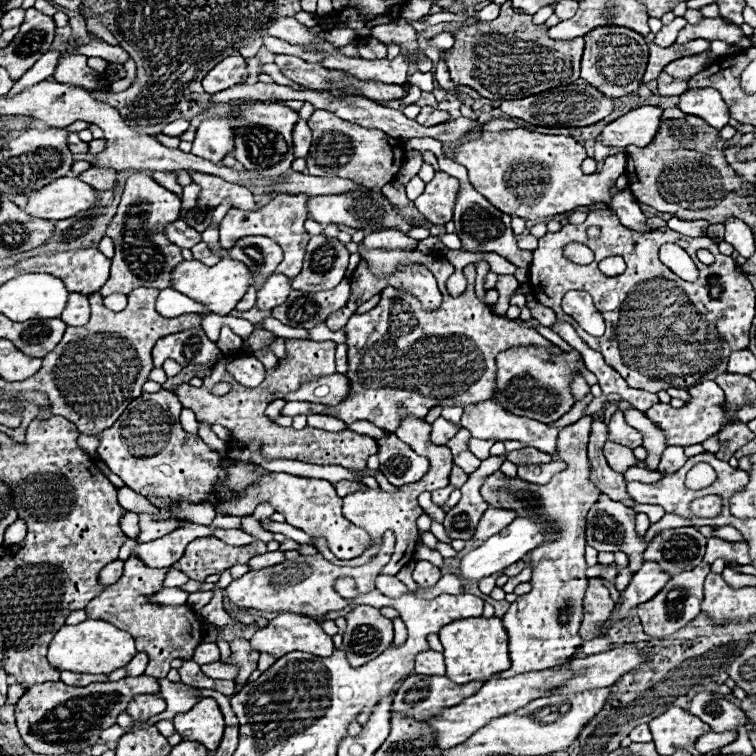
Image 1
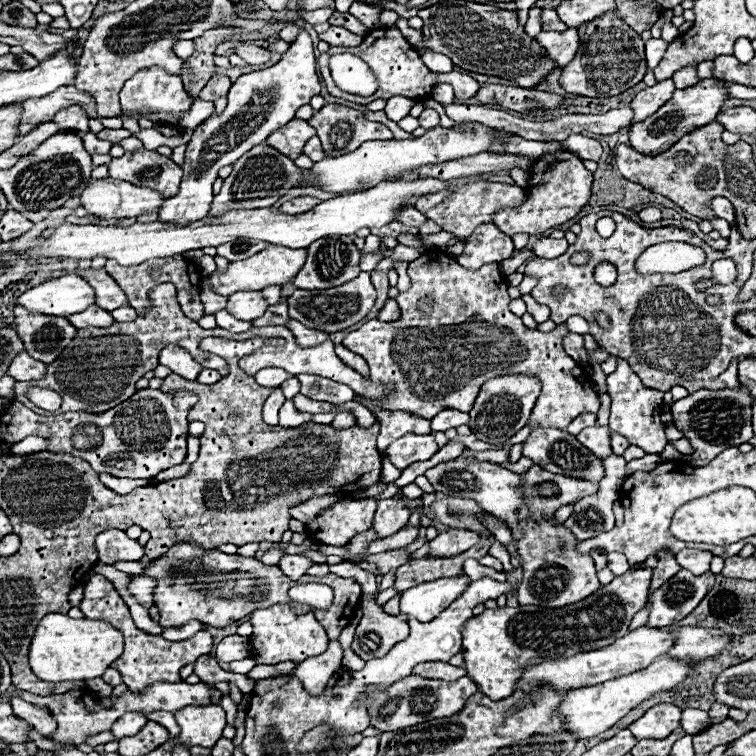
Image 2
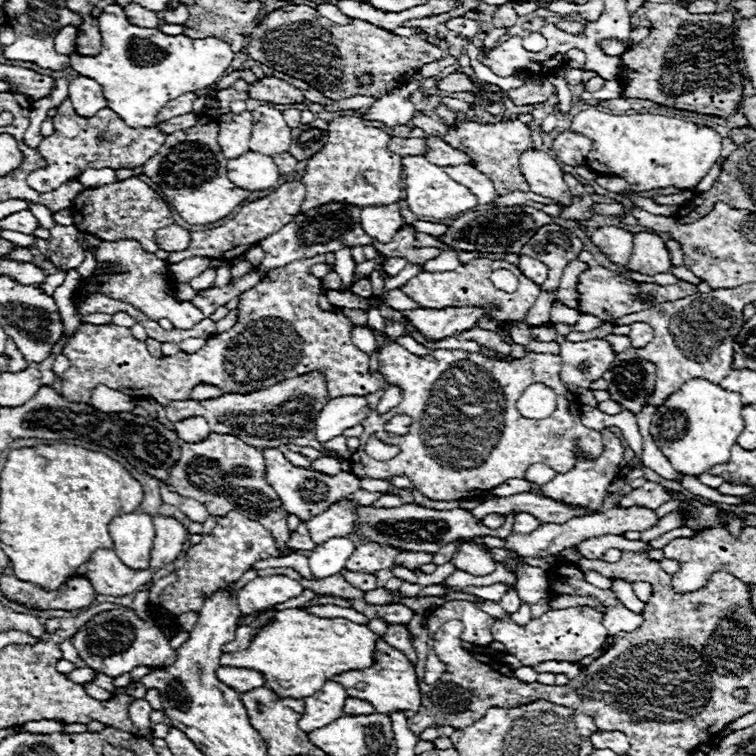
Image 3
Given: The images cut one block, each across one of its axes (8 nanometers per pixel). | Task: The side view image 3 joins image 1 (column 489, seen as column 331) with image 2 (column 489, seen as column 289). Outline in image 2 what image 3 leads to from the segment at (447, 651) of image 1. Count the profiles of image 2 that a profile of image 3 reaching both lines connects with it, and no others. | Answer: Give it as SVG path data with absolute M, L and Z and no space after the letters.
M632 568L626 574L616 576L610 584L600 586L600 590L588 596L586 600L580 600L564 608L544 608L544 606L534 606L534 604L516 606L516 608L500 608L500 610L486 608L484 614L470 618L470 624L466 624L462 654L464 654L468 676L478 684L480 692L490 696L492 700L504 700L514 692L514 686L524 674L526 666L570 658L578 652L590 652L594 648L604 648L606 644L612 644L614 640L618 640L618 636L626 636L632 616L646 606L650 576L652 576L652 568Z

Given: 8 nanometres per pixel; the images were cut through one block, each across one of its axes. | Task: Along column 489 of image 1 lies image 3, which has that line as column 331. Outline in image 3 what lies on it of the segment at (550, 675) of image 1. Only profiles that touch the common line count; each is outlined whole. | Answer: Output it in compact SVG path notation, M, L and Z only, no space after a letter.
M328 680L316 694L306 698L306 712L304 712L302 720L298 720L300 728L304 732L312 732L312 730L324 728L330 722L334 722L336 718L344 716L342 708L344 708L346 698L348 698L348 694L344 692L344 688L340 684L336 684L334 680Z

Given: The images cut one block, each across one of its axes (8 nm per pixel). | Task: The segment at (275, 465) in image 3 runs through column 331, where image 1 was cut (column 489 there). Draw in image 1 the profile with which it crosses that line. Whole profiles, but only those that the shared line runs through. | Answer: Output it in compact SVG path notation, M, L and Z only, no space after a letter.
M582 416L578 422L560 430L558 458L562 458L568 468L558 472L548 484L538 486L520 478L508 478L498 470L480 486L480 492L490 506L512 510L516 512L516 516L530 516L536 524L538 520L542 520L542 524L558 524L558 538L544 540L538 548L534 548L534 552L528 552L532 568L532 590L518 596L518 600L512 602L502 618L504 626L510 632L512 660L512 668L498 674L502 678L566 664L582 644L578 628L582 624L584 594L588 588L588 566L584 562L584 530L586 514L600 496L600 490L590 482L590 462L586 456L590 426L592 416Z

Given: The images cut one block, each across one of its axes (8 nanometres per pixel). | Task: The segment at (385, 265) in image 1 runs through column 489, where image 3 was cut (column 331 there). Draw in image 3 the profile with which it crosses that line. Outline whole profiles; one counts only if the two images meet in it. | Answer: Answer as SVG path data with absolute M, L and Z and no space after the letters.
M298 260L294 264L286 264L282 268L276 268L262 280L262 284L254 286L252 290L238 296L238 320L230 332L216 334L206 340L206 346L200 348L194 354L178 352L176 356L164 356L164 358L152 358L148 354L146 342L140 342L130 336L128 328L116 326L116 324L80 324L76 336L66 344L64 356L70 360L70 368L60 376L62 378L62 396L66 400L78 400L78 402L90 402L92 390L98 384L106 384L112 390L120 390L128 396L150 396L162 406L166 406L170 400L186 400L190 398L190 390L196 384L214 384L222 392L254 392L268 386L274 386L278 382L290 380L294 376L320 372L326 376L326 388L328 398L338 396L354 396L354 394L372 394L376 390L386 390L388 382L380 372L370 372L370 356L356 348L352 344L352 328L354 324L340 308L320 310L316 302L316 290L320 288L320 280L314 276L304 274L304 268L310 268L314 260Z

